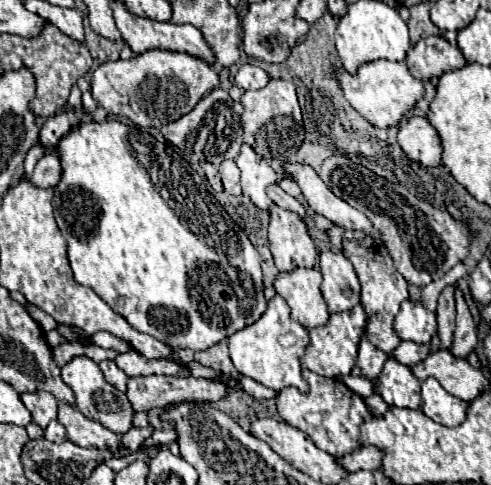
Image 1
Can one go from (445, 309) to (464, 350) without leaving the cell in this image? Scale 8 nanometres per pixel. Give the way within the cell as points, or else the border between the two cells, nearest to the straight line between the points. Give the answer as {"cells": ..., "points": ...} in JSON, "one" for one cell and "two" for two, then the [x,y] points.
{"cells":"two","points":[[450,349],[454,341],[456,319],[455,300],[453,299],[453,286]]}

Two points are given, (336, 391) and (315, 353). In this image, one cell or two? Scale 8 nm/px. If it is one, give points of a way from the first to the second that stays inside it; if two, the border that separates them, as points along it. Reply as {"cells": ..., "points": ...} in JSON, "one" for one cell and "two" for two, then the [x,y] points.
{"cells":"two","points":[[303,368],[307,368],[308,370],[310,370],[310,372],[314,372],[314,374],[319,374],[320,376],[327,376],[328,378],[338,378]]}

